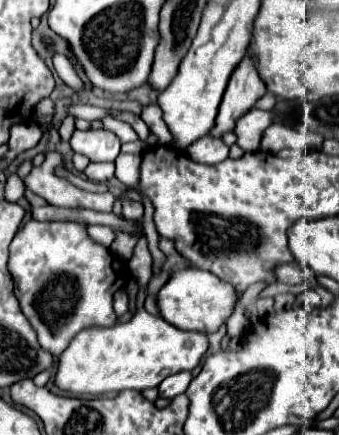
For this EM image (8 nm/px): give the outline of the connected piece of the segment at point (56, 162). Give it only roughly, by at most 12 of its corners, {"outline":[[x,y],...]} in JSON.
{"outline":[[59,151],[23,179],[25,187],[59,207],[113,211],[111,193],[89,193],[55,175]]}

